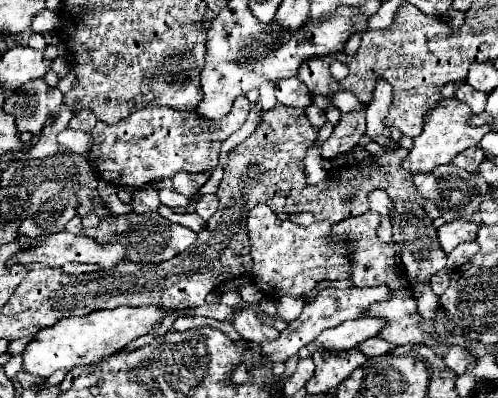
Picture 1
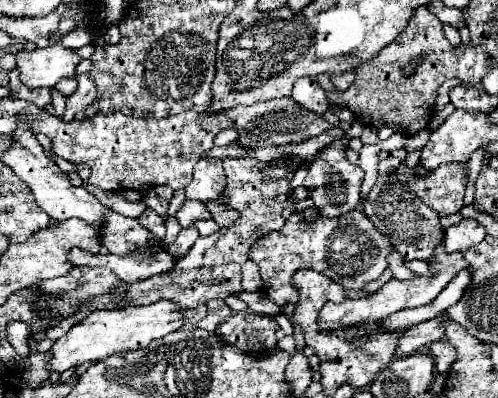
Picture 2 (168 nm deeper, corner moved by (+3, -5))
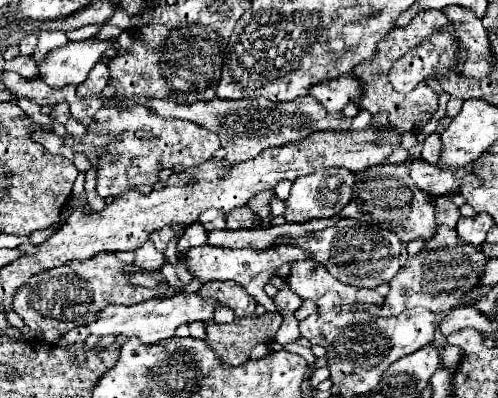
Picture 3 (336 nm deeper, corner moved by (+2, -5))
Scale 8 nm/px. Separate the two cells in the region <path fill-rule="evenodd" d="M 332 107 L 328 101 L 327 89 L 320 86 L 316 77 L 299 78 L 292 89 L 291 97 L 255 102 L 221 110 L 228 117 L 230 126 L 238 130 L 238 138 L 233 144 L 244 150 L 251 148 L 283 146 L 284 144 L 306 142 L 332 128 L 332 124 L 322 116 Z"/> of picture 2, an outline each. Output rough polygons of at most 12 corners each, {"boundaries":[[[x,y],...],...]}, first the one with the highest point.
{"boundaries":[[[316,77],[299,78],[291,97],[306,110],[332,107]],[[292,97],[221,110],[246,151],[332,128]]]}

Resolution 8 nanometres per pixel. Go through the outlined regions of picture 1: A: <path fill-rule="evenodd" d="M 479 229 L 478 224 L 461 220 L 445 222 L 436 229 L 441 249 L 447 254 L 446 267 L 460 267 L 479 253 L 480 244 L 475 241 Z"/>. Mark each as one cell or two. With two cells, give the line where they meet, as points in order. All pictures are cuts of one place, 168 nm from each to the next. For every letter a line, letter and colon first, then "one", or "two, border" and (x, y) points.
A: two, border (474, 241), (463, 242), (447, 254)

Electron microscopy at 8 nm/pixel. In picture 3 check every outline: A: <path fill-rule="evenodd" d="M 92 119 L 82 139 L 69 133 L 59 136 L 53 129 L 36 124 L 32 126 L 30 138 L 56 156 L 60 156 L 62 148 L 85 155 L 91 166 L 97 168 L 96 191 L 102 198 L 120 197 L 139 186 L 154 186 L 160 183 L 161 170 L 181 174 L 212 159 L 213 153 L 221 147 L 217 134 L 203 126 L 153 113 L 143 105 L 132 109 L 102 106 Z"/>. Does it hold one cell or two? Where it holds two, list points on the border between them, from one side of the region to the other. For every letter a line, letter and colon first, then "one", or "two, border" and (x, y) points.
A: one

